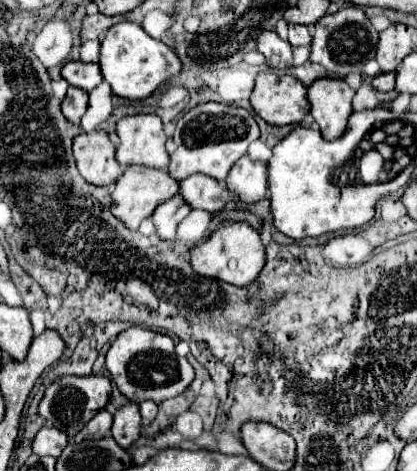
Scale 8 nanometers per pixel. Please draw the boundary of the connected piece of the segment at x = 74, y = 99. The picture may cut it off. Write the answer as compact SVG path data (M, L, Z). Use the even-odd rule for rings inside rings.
M69 87L67 97L65 97L63 103L61 103L61 109L63 109L63 115L65 115L71 123L79 125L83 113L85 113L85 109L87 109L87 93L85 93L83 89Z

